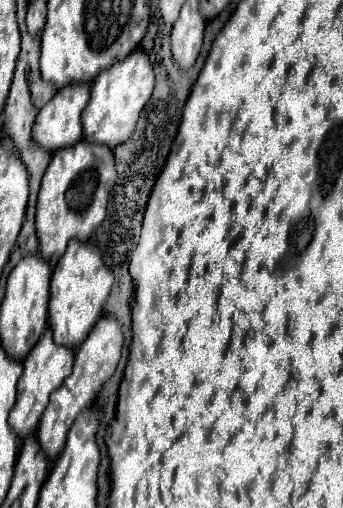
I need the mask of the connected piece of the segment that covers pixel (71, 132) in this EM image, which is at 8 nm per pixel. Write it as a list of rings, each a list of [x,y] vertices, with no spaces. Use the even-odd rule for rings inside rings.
[[[71,84],[63,90],[59,90],[39,112],[31,130],[31,142],[43,150],[59,150],[67,148],[71,144],[77,144],[83,136],[81,132],[81,114],[89,100],[89,86],[87,84]]]

